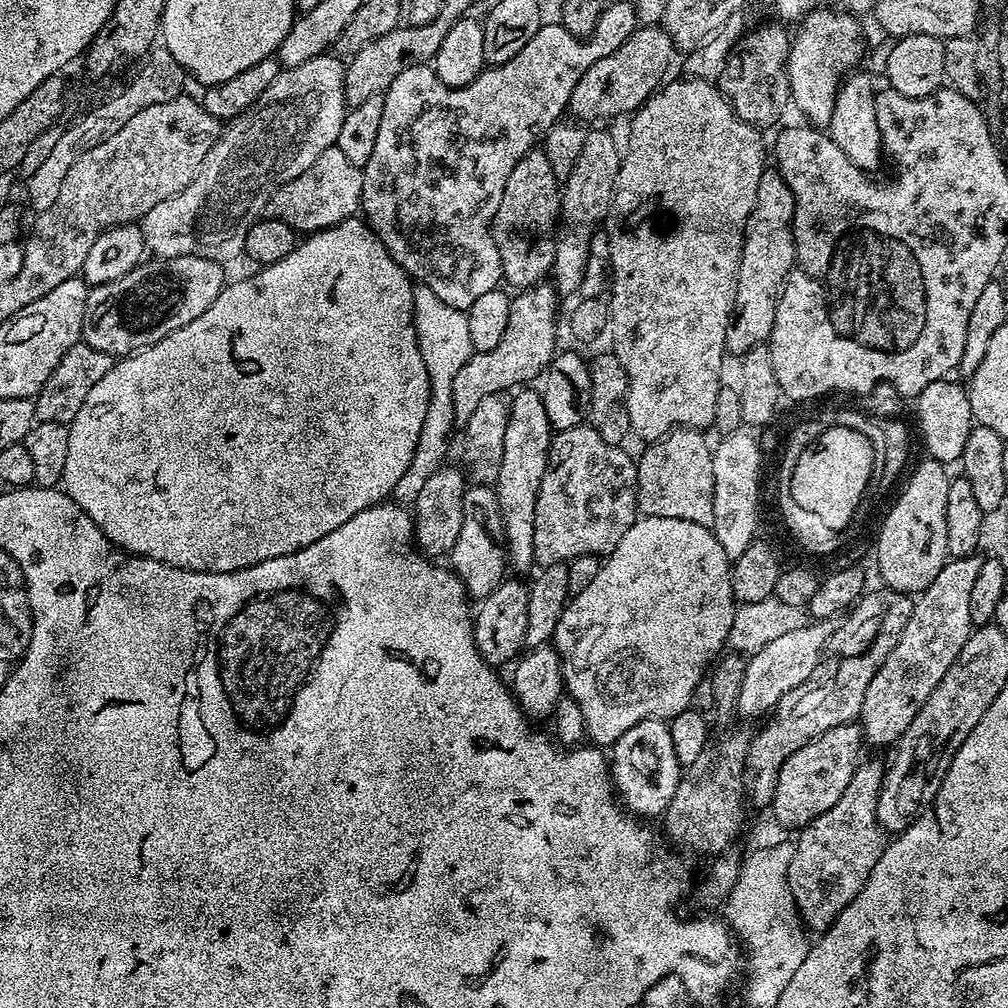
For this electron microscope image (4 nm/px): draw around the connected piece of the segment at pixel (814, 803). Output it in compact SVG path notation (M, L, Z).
M853 722L834 726L834 730L826 730L826 734L814 738L814 742L806 742L802 750L794 750L794 754L790 754L790 758L786 758L786 762L782 762L778 770L774 798L770 801L771 815L777 823L788 830L799 830L805 828L814 818L818 818L818 814L826 814L826 810L830 810L830 806L834 806L834 802L842 798L846 786L850 786L850 778L854 778L856 767L862 763L860 751L863 748L866 748L863 731L859 723Z

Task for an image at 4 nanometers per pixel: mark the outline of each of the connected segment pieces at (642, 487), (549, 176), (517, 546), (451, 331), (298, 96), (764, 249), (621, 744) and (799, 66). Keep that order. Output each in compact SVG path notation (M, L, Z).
M677 428L668 433L663 440L658 440L647 445L648 448L641 456L638 456L636 465L636 507L645 516L657 516L658 518L682 518L686 522L698 522L710 526L714 522L714 462L712 461L713 449L708 446L708 440L703 431L694 428Z
M542 150L527 152L506 181L498 214L492 219L492 237L494 246L498 246L498 258L502 258L502 280L509 284L509 289L532 288L551 273L556 226L560 223L561 191L562 181L554 174L550 158Z
M517 391L510 400L510 422L506 422L506 438L502 438L502 467L494 491L508 563L520 572L534 564L534 506L538 506L538 486L542 486L542 474L546 474L553 435L539 391Z
M423 286L413 291L414 310L412 318L416 326L416 341L422 354L422 362L426 362L426 370L430 378L430 406L426 406L426 422L422 422L422 430L418 434L418 446L414 450L414 458L410 458L410 466L406 466L406 474L398 478L398 486L394 486L391 499L405 506L415 505L422 485L430 474L434 474L445 463L444 455L448 452L448 435L456 424L454 414L454 378L458 370L466 366L472 357L470 342L470 322L467 311L446 306L434 290Z
M325 54L310 58L310 62L302 62L302 66L281 70L278 78L270 82L266 94L257 98L255 104L241 112L221 131L216 145L206 154L194 182L190 182L186 190L166 198L166 202L158 202L158 206L154 206L154 210L144 216L142 227L145 249L161 260L179 256L201 256L227 262L236 255L239 257L244 251L250 226L264 216L264 207L266 202L270 202L274 190L298 178L302 170L306 170L318 159L322 150L335 145L346 111L345 69L345 61L339 55Z
M766 170L762 174L762 182L758 182L758 198L754 198L754 210L750 210L750 218L744 227L744 245L740 255L740 265L736 275L736 302L734 311L726 330L725 349L736 358L752 348L759 348L770 338L774 330L774 318L778 314L778 302L784 289L784 283L796 263L796 239L792 233L794 222L794 194L790 194L790 186L775 170Z
M643 720L638 726L630 726L622 738L610 748L610 775L613 789L623 807L633 817L663 817L674 794L682 786L682 766L670 739L670 730L662 720Z
M821 6L808 13L799 21L800 28L791 37L792 49L788 51L788 81L792 91L791 103L805 116L807 123L812 126L827 126L834 114L834 102L840 93L842 81L849 75L850 70L857 67L856 59L860 56L860 24L855 15L835 7Z

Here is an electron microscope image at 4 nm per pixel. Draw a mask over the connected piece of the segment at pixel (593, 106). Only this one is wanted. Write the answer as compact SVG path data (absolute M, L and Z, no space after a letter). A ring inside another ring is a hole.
M637 27L636 32L630 34L630 38L626 42L622 42L622 46L618 46L618 50L614 50L614 54L610 54L606 58L598 58L598 62L594 62L594 66L590 66L590 70L586 70L586 74L582 74L582 78L578 80L578 86L574 86L574 94L570 94L568 112L576 115L577 117L573 117L580 122L612 120L615 116L626 115L625 117L627 117L629 114L635 113L636 109L643 106L653 92L665 83L664 75L667 74L668 67L672 64L672 55L677 55L677 52L678 49L673 44L670 34L665 32L663 27Z

